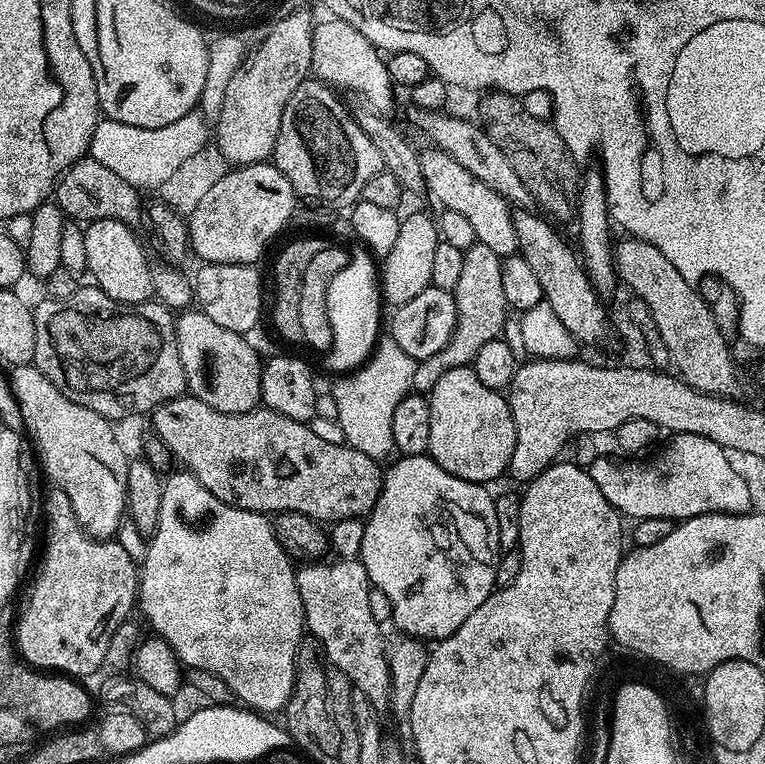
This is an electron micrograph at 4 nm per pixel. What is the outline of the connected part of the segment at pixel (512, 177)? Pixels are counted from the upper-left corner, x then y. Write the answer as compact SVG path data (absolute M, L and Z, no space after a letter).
M434 114L429 117L429 124L426 128L435 147L450 154L455 161L461 162L466 170L470 170L479 181L486 186L490 186L498 195L503 197L508 203L525 211L533 211L536 208L533 195L530 194L522 180L518 178L513 166L506 161L506 156L502 150L495 146L490 137L484 133L483 129L469 120L462 120L449 114Z

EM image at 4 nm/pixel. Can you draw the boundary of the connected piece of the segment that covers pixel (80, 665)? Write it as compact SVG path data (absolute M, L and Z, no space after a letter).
M53 487L52 493L44 500L44 516L48 519L48 541L44 544L44 557L40 560L40 569L36 572L36 581L32 584L32 593L28 596L28 605L24 608L24 613L20 616L20 621L14 624L14 644L18 649L19 655L31 667L37 670L51 670L56 674L67 674L72 678L84 678L80 676L88 676L91 672L96 672L99 668L105 667L104 659L106 658L106 646L110 642L110 638L114 634L114 630L118 630L120 624L125 623L129 619L128 616L138 604L138 564L126 554L126 550L122 548L116 538L96 539L87 534L84 528L79 524L78 518L75 517L74 507L71 506L70 499L61 488Z

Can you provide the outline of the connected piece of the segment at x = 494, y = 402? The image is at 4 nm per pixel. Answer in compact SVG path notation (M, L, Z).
M467 366L448 370L427 393L427 398L430 406L427 455L438 462L442 470L485 486L508 472L516 431L508 398L503 391L484 385L475 370Z

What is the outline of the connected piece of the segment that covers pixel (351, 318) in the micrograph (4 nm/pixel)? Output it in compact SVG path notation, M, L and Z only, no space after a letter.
M353 251L346 266L342 266L338 274L334 274L334 282L330 282L330 290L326 294L330 330L334 330L334 338L326 354L326 360L329 370L336 372L335 374L347 374L359 368L371 356L377 340L382 335L380 329L382 293L378 283L378 264L371 252L359 251Z

